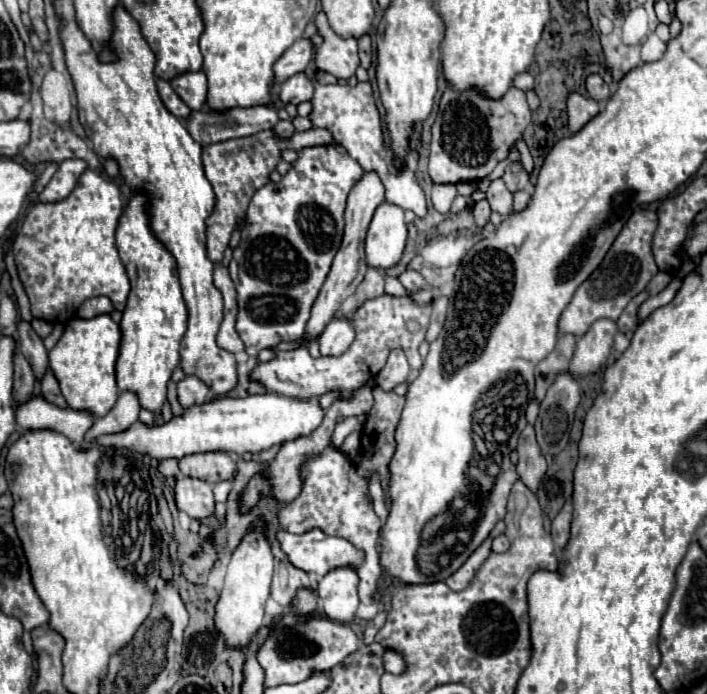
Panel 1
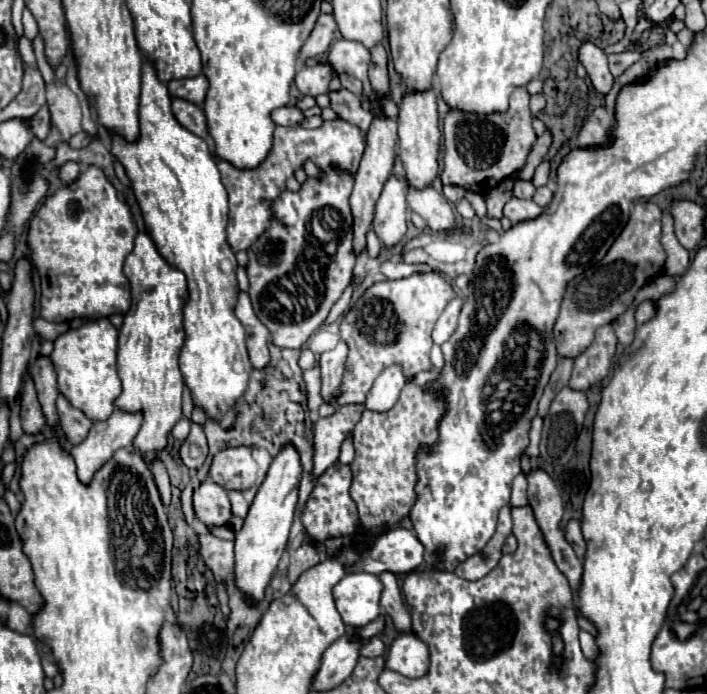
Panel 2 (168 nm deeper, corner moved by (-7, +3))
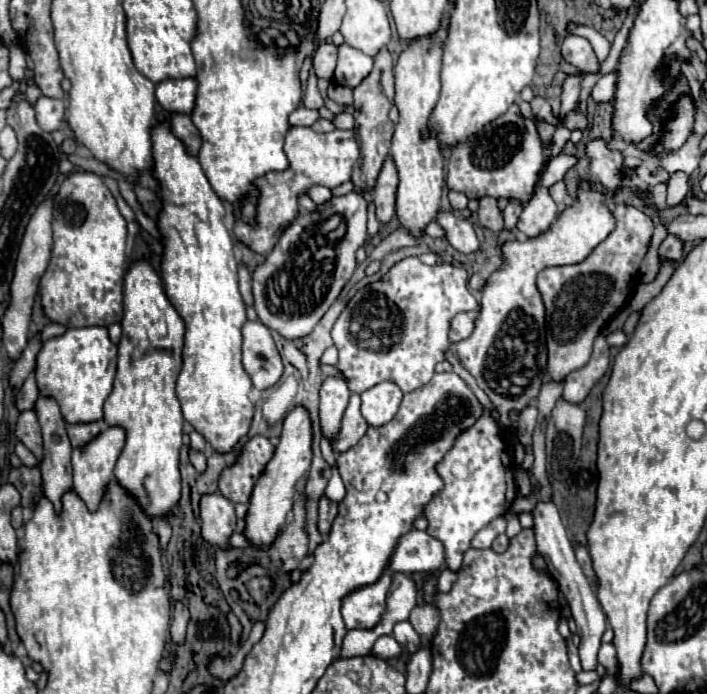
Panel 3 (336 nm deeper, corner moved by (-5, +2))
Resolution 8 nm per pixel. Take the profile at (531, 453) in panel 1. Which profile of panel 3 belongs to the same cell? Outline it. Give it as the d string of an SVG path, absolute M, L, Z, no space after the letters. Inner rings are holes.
M540 501L536 505L536 509L534 509L532 515L534 515L534 521L536 521L534 533L536 533L538 551L546 559L552 577L558 581L560 591L566 595L568 605L570 605L570 611L572 611L572 617L574 617L576 627L578 627L578 635L580 635L578 653L580 653L582 671L594 671L596 665L598 665L598 659L596 657L598 657L598 649L600 649L600 643L602 643L602 635L606 631L606 615L604 615L604 611L602 611L602 607L600 607L600 603L596 599L596 593L592 589L592 583L582 573L582 567L576 561L572 543L566 537L566 529L564 529L564 525L560 521L560 515L558 515L556 505L554 503L542 503Z

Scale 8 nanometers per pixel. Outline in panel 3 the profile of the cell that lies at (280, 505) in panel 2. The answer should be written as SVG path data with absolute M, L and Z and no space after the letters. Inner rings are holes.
M296 405L286 417L284 417L284 429L280 435L280 443L276 445L274 457L266 465L266 471L258 479L252 499L250 499L250 509L246 517L246 537L254 547L266 549L280 529L284 527L286 515L292 509L292 497L296 491L296 483L300 477L310 469L312 463L312 419L310 411L302 405Z

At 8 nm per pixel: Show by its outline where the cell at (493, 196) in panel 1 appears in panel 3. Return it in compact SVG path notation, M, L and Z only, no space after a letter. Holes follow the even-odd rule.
M538 185L534 197L530 199L530 203L522 209L522 215L518 219L518 229L528 235L528 237L538 237L542 233L546 233L550 229L550 225L556 221L558 217L558 205L554 203L554 199L550 197L548 189Z

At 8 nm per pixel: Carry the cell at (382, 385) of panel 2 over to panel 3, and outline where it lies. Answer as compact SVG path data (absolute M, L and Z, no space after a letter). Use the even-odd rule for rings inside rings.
M384 381L362 393L362 415L372 427L386 425L398 411L402 391L398 385Z

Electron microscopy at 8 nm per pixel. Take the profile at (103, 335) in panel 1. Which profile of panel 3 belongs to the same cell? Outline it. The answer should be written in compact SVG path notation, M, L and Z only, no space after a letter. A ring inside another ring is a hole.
M82 327L82 329L66 329L64 335L48 339L38 357L36 357L36 383L40 395L54 397L60 405L62 417L66 423L92 423L102 419L102 405L112 391L116 375L116 345L110 341L106 327Z

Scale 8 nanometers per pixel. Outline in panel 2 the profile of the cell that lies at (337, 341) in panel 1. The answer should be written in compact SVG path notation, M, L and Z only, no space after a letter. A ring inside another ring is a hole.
M340 340L334 350L324 352L320 356L320 368L322 368L322 398L326 402L340 388L340 380L342 380L346 356L348 356L348 344L344 340Z

